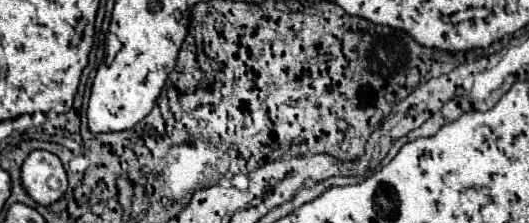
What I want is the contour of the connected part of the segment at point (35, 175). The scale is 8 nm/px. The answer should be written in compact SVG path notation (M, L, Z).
M34 150L22 164L22 188L42 206L56 202L68 188L66 170L58 156L46 150Z

